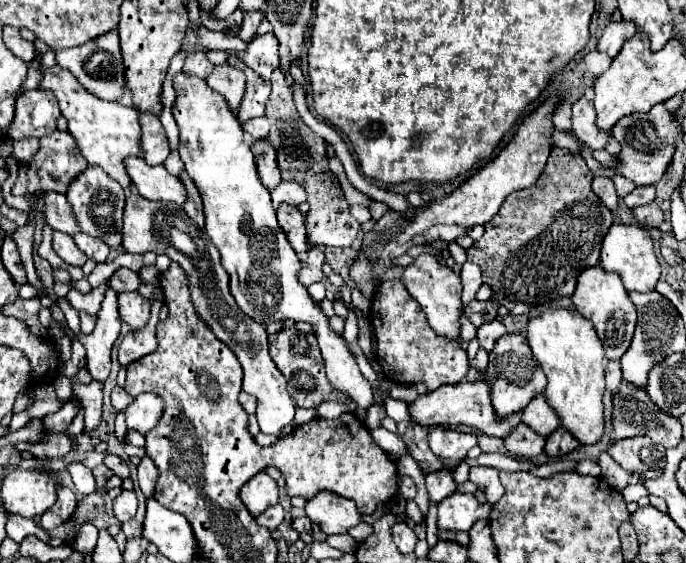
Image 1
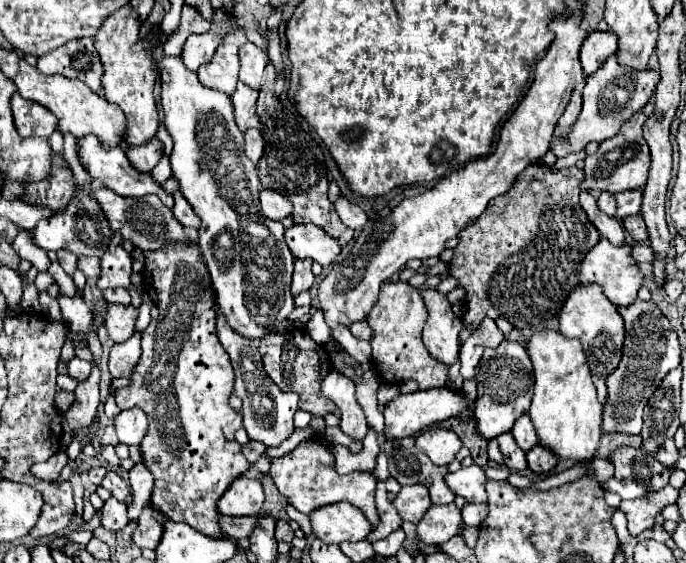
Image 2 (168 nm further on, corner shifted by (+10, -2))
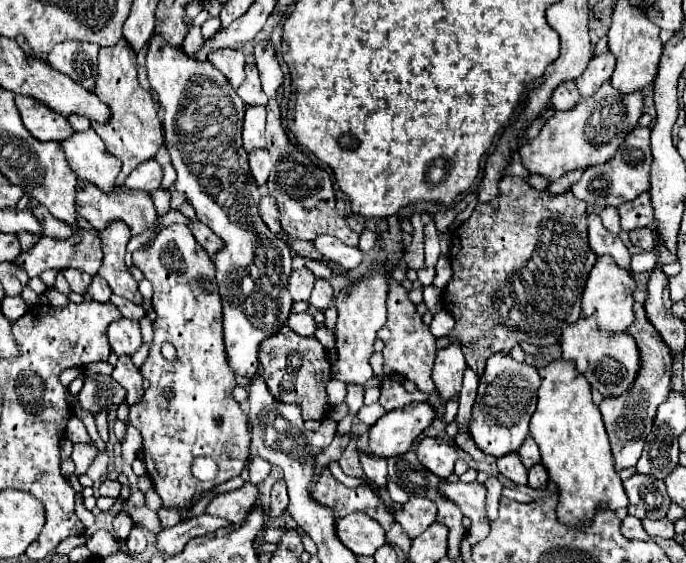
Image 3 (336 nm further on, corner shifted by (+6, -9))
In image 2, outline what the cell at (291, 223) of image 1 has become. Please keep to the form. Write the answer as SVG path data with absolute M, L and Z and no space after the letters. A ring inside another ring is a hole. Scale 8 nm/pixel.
M292 224L284 232L284 238L294 258L312 258L314 262L328 266L340 254L338 242L314 224Z

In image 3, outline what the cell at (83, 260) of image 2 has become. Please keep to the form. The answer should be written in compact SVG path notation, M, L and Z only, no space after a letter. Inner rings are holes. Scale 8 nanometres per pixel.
M94 275L94 277L92 277L92 285L88 287L88 297L94 299L94 301L100 301L100 303L106 303L106 301L110 301L112 291L110 291L110 287L106 285L104 279L100 279L98 275Z

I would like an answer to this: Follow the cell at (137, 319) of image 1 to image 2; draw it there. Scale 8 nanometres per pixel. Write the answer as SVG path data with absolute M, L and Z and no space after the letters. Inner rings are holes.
M110 304L104 316L108 334L114 342L126 342L134 334L134 322L138 318L138 308L122 306L122 304Z

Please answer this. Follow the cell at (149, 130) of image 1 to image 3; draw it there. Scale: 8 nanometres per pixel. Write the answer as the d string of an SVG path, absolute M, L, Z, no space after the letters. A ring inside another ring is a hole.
M150 159L150 161L144 161L142 165L138 165L126 177L124 187L152 193L152 191L156 191L160 187L160 181L162 181L162 167L154 159Z

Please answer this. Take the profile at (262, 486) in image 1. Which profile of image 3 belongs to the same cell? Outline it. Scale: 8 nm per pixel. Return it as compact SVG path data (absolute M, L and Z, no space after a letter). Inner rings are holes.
M244 483L240 489L216 495L208 507L206 513L222 517L230 523L242 523L246 519L246 513L250 513L254 501L258 499L258 487L252 483Z

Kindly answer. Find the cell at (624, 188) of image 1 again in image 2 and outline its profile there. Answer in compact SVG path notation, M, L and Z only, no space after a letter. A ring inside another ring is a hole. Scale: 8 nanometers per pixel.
M602 192L600 198L598 198L598 206L600 206L602 212L606 212L610 216L616 216L616 200L614 200L612 192Z

